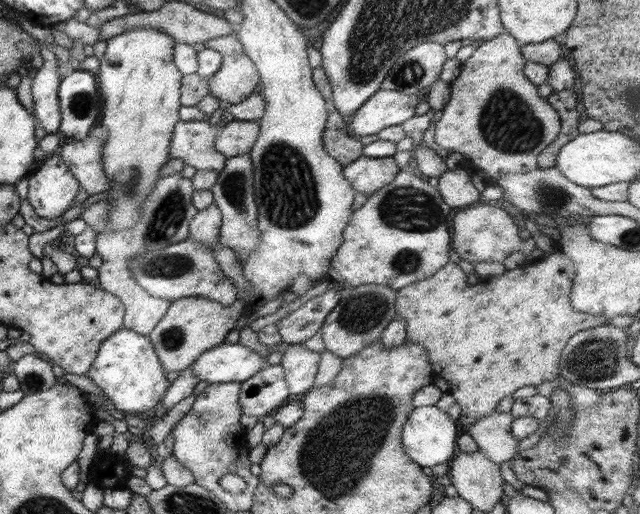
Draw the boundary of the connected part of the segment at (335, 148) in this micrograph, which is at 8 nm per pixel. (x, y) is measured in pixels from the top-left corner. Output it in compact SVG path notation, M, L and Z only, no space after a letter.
M327 126L321 135L324 151L341 166L348 165L351 161L362 156L363 146L358 138L355 138L349 132L342 132L334 127Z

